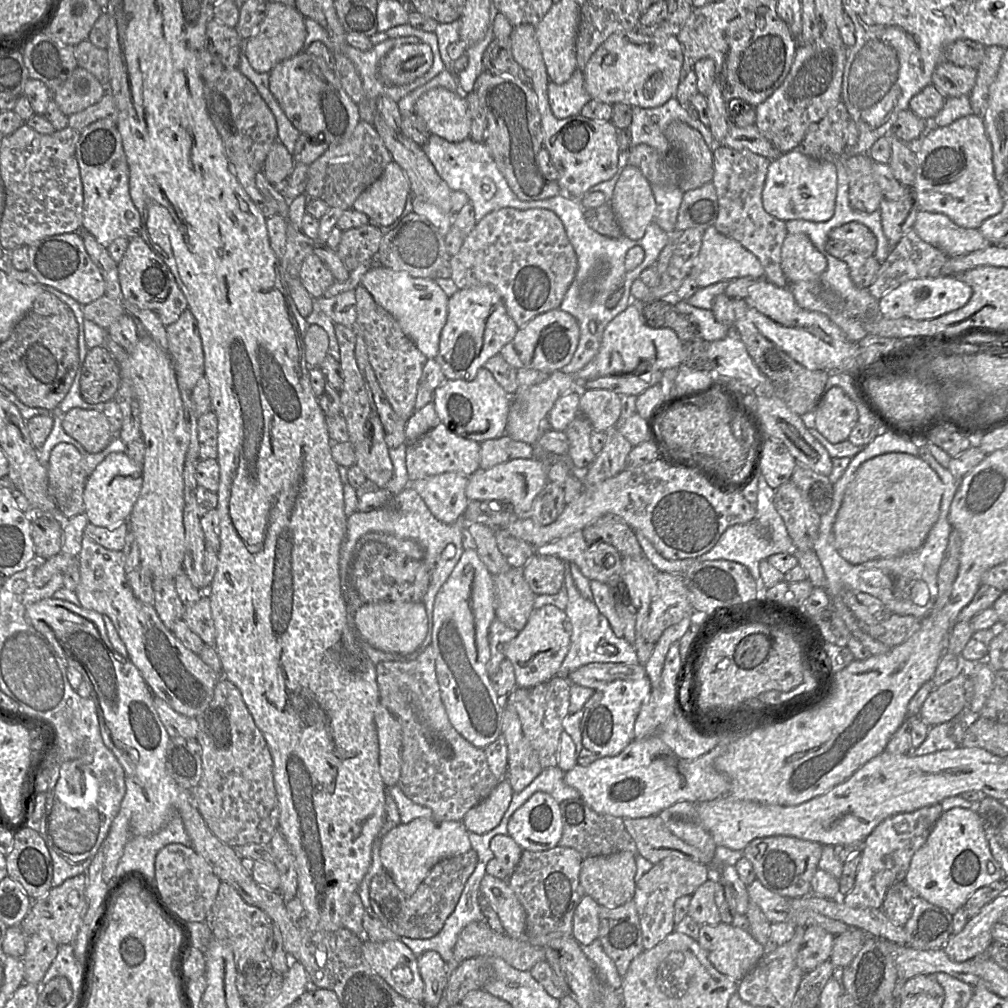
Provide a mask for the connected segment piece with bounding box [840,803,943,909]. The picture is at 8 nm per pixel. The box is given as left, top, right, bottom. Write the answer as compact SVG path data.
M936 803L893 815L879 823L861 846L861 862L855 883L849 893L840 897L843 903L853 908L881 908L887 890L892 885L905 881L913 854L925 843L942 813L941 804Z

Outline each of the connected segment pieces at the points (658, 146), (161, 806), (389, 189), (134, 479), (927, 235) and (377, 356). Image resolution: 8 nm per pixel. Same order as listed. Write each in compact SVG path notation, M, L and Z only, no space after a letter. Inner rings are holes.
M672 97L663 105L654 108L632 107L632 121L628 128L631 134L631 147L647 144L666 155L672 149L664 131L672 121L685 122L698 130L713 151L721 145L705 124L698 118L691 118L679 101Z
M51 597L29 604L26 607L25 617L48 641L56 654L68 666L78 670L83 675L84 681L89 681L92 687L92 694L89 698L92 698L96 705L102 740L114 754L124 774L125 795L119 811L112 821L108 835L100 848L105 856L103 879L108 884L108 889L115 880L116 868L127 842L133 837L149 836L161 830L172 814L178 813L182 805L193 803L192 791L179 786L167 772L166 749L170 737L155 709L154 696L137 667L128 658L124 658L112 648L108 640L103 615L71 602Z
M392 161L382 175L360 194L352 209L366 214L369 224L385 235L400 221L407 199L411 195L407 176L402 168Z
M125 452L110 453L89 475L84 492L83 505L84 513L88 522L99 527L115 527L118 524L127 522L131 511L139 497L142 487L142 468L135 465Z
M918 211L913 231L922 241L939 249L948 258L960 257L991 245L978 229L961 228L938 213Z
M363 287L355 289L356 321L354 330L365 341L369 362L376 379L395 413L407 421L415 411L417 388L427 358L404 334L397 320L375 302Z

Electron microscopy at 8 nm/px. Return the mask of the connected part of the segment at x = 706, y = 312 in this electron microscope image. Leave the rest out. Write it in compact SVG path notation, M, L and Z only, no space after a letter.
M673 300L676 309L699 328L700 334L707 342L725 338L730 333L730 328L720 323L712 309L702 309L691 306L686 301Z

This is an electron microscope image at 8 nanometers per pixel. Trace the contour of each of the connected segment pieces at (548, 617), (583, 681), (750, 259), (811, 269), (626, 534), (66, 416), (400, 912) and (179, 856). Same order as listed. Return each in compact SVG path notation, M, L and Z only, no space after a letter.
M554 605L534 609L525 627L505 650L506 659L514 668L516 687L531 688L560 674L560 667L569 650L571 633L572 626L564 610Z
M591 663L567 675L571 684L597 690L615 680L637 680L646 677L644 665L627 663Z
M713 225L704 230L702 245L690 275L699 288L737 278L765 277L765 270L759 259L736 240L721 234Z
M788 234L782 246L781 267L789 283L817 282L827 259L807 235Z
M606 514L594 520L582 533L588 542L606 542L614 546L622 558L643 555L634 530L617 515Z
M72 408L62 415L64 431L87 452L99 453L116 436L102 411Z
M470 849L461 855L439 860L430 868L426 877L419 884L417 890L412 895L404 894L393 882L392 877L387 872L381 871L370 881L370 908L375 916L398 937L407 937L412 939L432 938L439 933L446 919L455 909L464 885L476 867L477 860L477 853L473 849Z
M169 844L155 858L155 886L166 905L187 922L204 922L214 904L221 880L192 847Z

